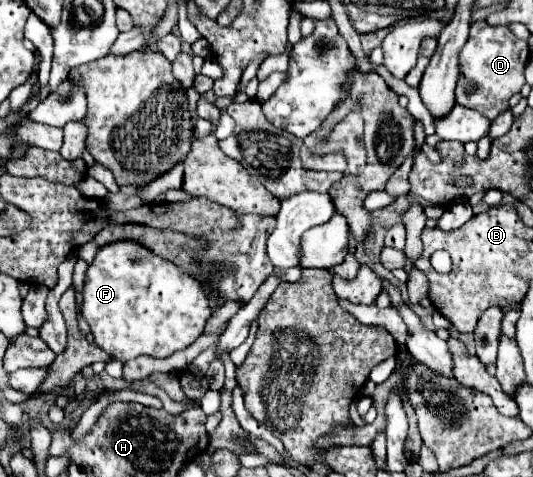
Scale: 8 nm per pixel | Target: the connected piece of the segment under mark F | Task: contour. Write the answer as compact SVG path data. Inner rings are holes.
M117 240L115 244L105 244L99 248L93 264L89 266L85 274L81 312L91 326L97 346L125 364L141 354L167 358L177 350L185 350L203 332L205 322L211 316L211 306L197 278L183 272L171 260L165 260L153 254L149 248L143 248L143 244L135 244L135 240Z

